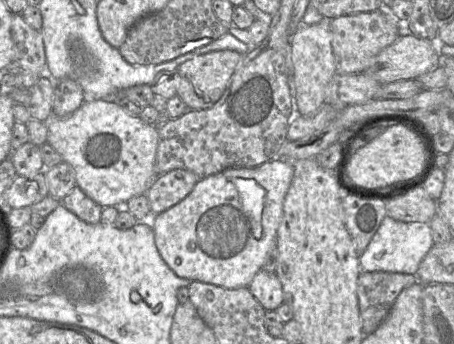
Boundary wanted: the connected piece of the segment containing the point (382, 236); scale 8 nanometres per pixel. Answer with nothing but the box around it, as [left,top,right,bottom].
[359,219,434,275]

